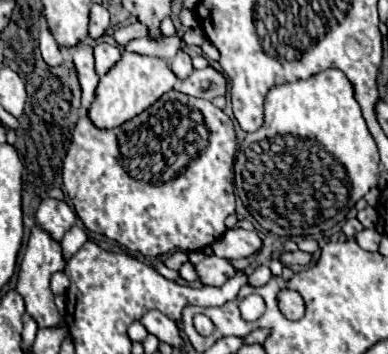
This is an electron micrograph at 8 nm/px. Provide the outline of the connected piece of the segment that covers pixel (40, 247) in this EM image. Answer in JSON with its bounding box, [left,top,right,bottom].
[17,226,65,328]

